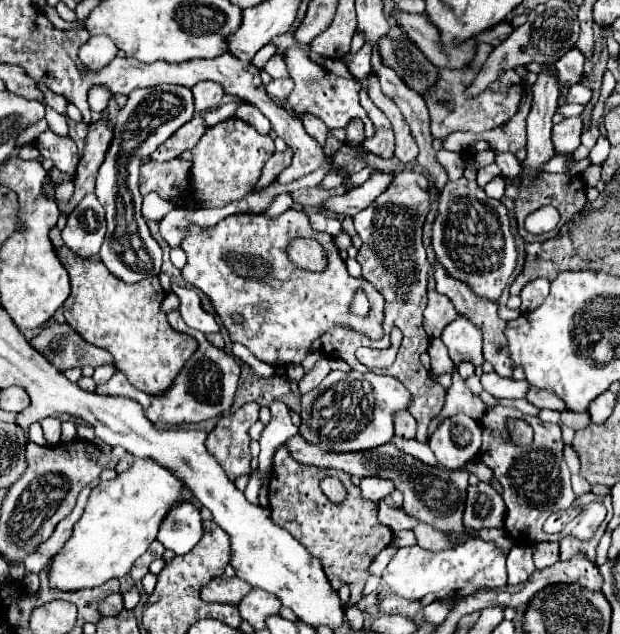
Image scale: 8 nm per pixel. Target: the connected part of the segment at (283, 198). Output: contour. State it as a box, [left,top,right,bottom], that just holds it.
[266,193,292,215]

